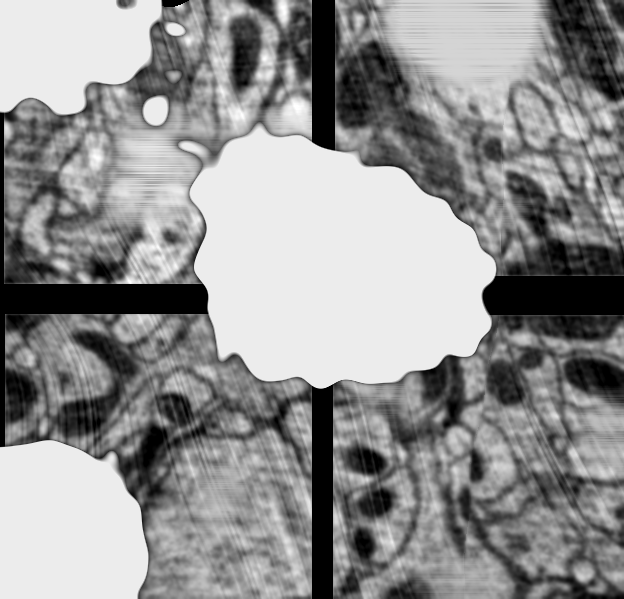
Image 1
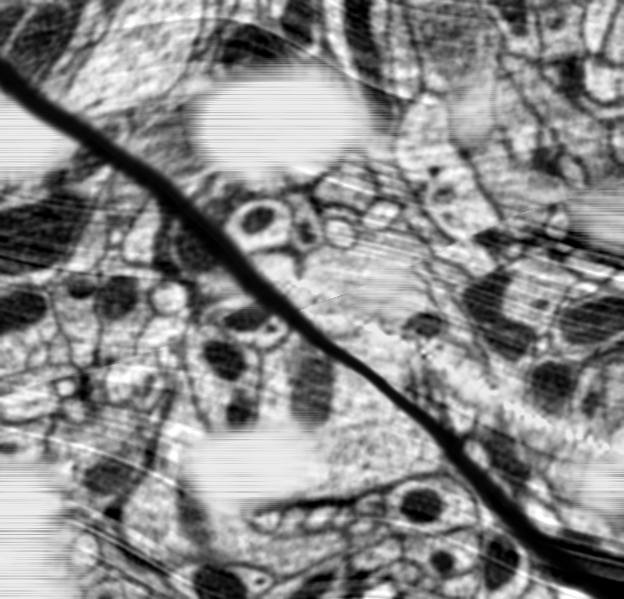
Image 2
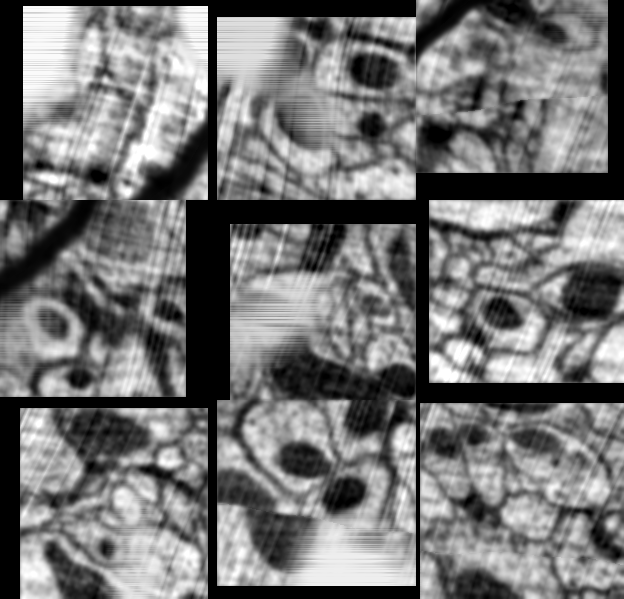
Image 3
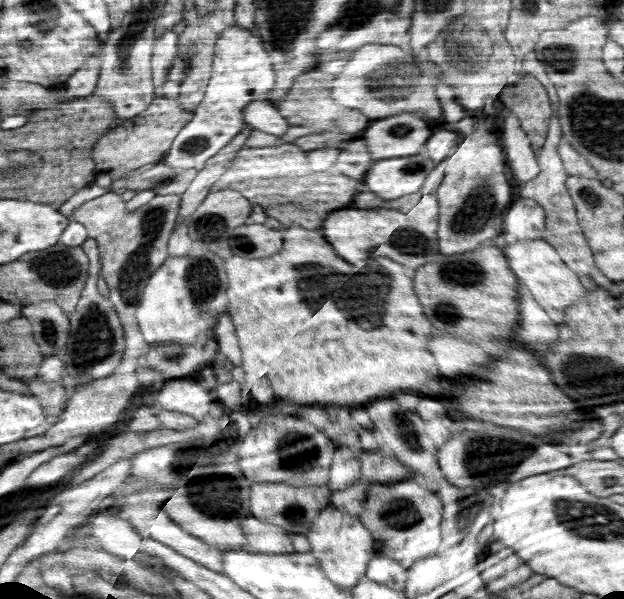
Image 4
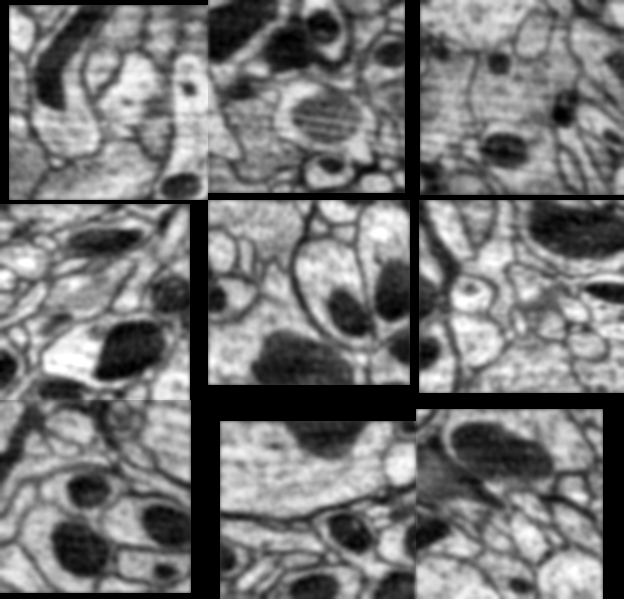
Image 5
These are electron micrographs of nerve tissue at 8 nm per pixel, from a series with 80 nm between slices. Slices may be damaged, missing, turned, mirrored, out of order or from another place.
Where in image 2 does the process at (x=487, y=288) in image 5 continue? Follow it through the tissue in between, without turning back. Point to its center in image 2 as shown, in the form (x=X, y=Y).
(x=170, y=298)

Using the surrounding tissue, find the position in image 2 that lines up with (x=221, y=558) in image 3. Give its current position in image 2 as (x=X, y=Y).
(x=371, y=403)

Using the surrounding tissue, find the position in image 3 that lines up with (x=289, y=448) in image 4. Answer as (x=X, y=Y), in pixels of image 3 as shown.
(x=361, y=67)

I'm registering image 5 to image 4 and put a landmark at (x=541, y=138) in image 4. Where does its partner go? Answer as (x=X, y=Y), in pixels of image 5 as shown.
(x=484, y=226)

